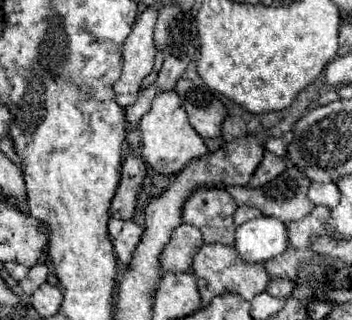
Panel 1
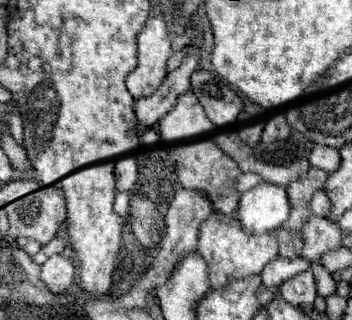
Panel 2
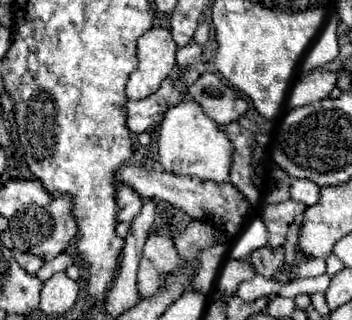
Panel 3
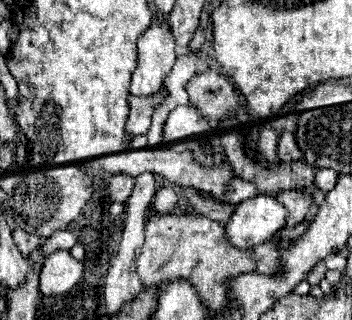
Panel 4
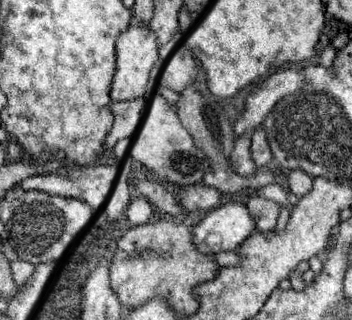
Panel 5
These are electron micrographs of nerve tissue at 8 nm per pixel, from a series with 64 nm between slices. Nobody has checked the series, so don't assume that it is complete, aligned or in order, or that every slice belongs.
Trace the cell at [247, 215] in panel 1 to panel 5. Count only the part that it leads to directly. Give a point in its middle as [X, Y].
[200, 198]

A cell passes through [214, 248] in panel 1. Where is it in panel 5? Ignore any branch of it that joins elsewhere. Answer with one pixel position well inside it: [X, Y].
[158, 258]

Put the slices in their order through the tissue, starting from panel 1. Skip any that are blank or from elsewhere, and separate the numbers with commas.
1, 2, 3, 4, 5

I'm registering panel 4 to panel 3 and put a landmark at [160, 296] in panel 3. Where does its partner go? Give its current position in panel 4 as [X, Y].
[161, 275]

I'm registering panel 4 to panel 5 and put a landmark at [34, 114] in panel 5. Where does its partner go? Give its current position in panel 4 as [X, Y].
[46, 109]

